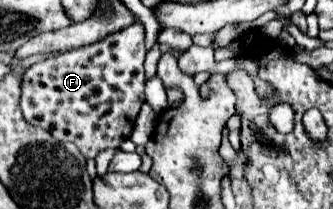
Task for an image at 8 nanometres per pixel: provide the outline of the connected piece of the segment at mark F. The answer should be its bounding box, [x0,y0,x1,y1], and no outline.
[20,22,144,158]

